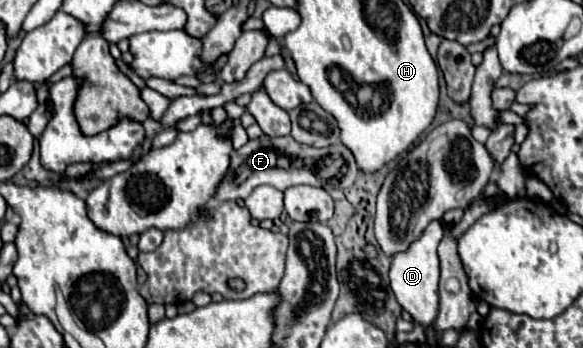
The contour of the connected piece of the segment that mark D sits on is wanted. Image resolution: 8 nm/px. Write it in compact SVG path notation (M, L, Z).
M432 220L422 236L414 240L408 250L392 256L390 264L390 288L398 300L398 304L412 314L414 322L422 326L430 326L438 312L438 278L440 278L440 260L438 260L438 244L444 236L444 226L440 220Z

